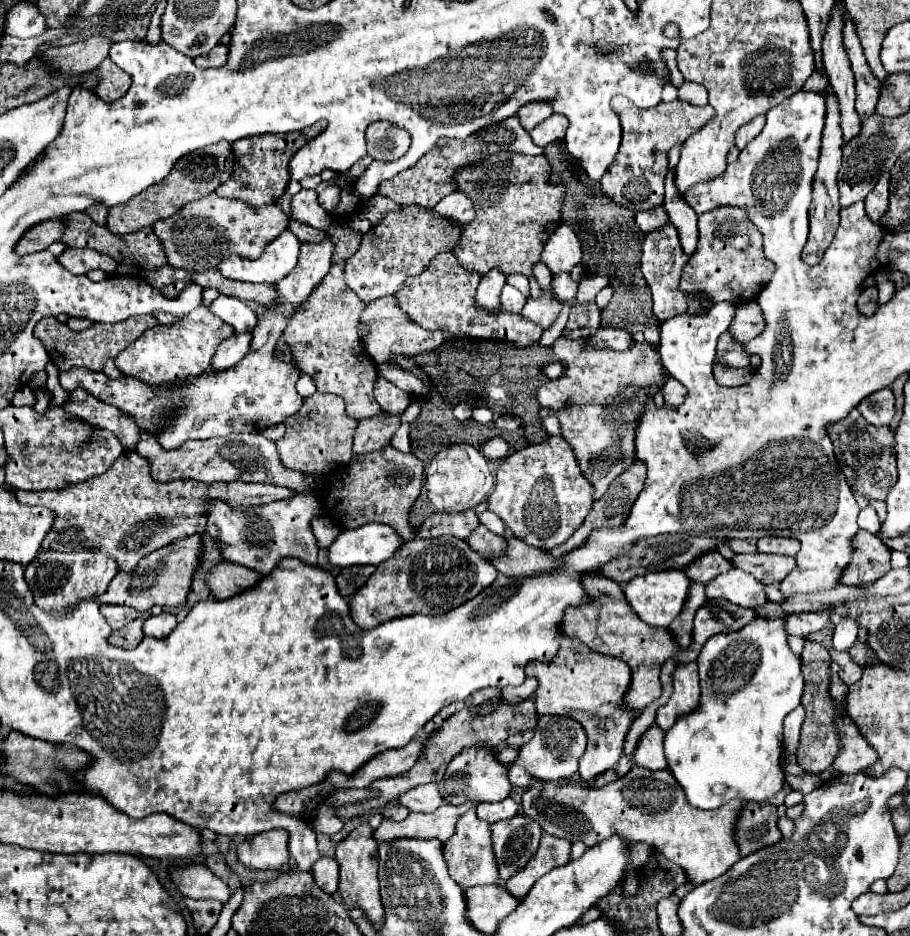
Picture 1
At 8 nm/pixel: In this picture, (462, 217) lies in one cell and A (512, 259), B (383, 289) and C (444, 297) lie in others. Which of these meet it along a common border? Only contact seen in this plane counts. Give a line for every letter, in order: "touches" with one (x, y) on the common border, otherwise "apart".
A: touches (470, 202)
B: touches (444, 220)
C: apart

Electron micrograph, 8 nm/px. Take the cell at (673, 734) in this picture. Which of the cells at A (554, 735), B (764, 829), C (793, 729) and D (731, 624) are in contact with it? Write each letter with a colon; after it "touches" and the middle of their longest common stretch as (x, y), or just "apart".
A: apart
B: touches (754, 801)
C: touches (783, 727)
D: touches (726, 631)

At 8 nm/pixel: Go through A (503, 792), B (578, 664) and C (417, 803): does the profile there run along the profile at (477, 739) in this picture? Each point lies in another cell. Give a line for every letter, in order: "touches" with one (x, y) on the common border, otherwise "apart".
A: touches (459, 754)
B: touches (534, 707)
C: touches (416, 786)

